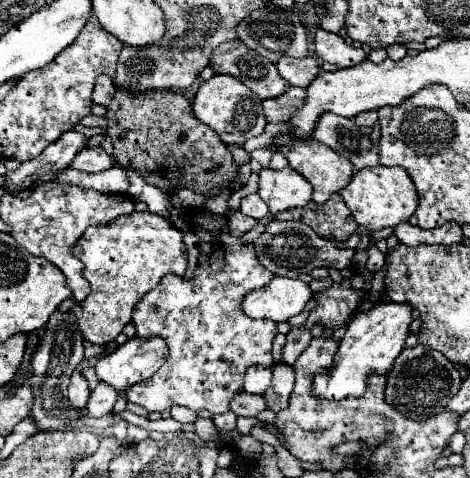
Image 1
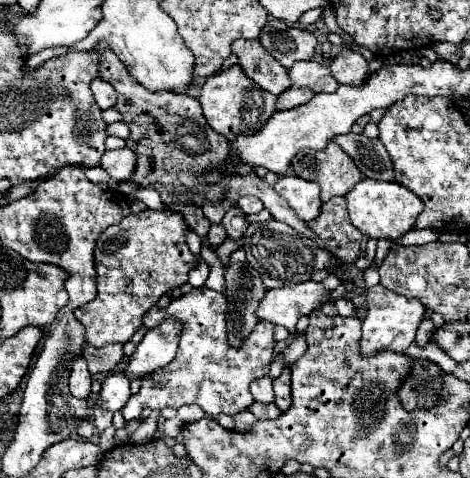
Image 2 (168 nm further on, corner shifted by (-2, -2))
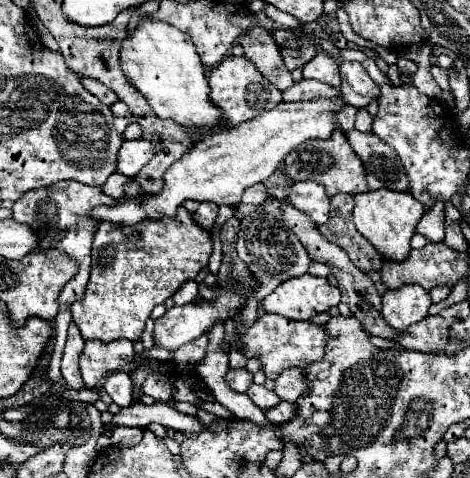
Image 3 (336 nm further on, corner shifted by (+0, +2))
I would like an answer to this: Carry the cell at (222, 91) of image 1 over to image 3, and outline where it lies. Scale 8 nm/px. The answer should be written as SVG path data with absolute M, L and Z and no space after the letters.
M226 57L220 65L216 65L210 73L210 99L222 111L222 125L236 127L262 111L274 109L282 101L282 93L260 75L260 71L246 57Z

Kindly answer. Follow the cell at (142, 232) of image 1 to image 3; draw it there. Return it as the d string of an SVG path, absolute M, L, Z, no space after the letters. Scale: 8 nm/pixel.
M180 207L178 219L144 221L132 227L100 223L92 245L92 273L84 299L72 303L72 319L84 339L110 343L114 339L138 341L152 309L166 303L182 283L196 279L212 255L210 231L192 221Z

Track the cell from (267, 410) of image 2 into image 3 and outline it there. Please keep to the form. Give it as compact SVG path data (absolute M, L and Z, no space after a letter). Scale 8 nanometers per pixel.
M282 401L276 407L272 407L272 411L266 411L266 417L272 423L276 423L276 425L282 425L282 423L292 421L294 415L296 415L296 405L294 403L286 403L286 401Z

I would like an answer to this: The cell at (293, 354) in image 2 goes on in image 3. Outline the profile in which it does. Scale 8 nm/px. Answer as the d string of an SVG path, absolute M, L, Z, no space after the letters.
M262 313L256 317L254 325L242 335L242 339L236 345L230 345L228 341L224 341L222 349L228 351L230 347L238 347L238 349L242 349L246 359L258 357L260 369L264 371L266 379L276 379L282 371L286 371L290 367L304 369L306 365L324 359L326 339L328 339L328 335L326 335L324 325L316 325L312 321L292 321L282 315Z

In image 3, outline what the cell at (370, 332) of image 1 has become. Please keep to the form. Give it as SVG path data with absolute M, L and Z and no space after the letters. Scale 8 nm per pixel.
M406 285L382 295L382 317L396 331L406 331L412 323L428 317L430 293L420 285Z

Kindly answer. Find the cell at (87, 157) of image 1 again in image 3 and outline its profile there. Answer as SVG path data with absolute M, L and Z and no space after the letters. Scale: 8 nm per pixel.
M146 139L124 141L118 155L118 173L126 177L136 177L140 169L154 157L154 145Z

